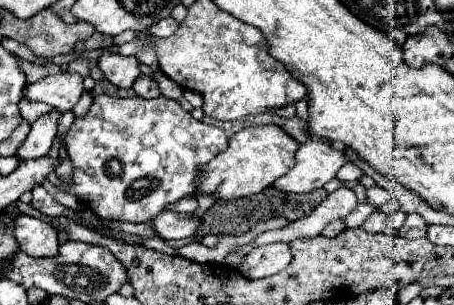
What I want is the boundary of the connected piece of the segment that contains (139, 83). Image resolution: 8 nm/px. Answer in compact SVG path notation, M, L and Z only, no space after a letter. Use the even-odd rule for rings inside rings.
M143 74L139 76L139 80L135 80L133 88L135 88L135 90L139 90L139 88L141 88L141 98L145 98L145 100L151 100L151 98L161 96L157 82L155 82L155 80L151 80L151 78L147 78L147 76L143 76Z

